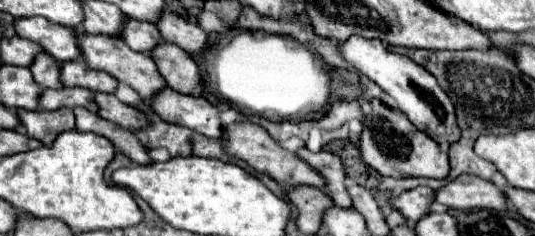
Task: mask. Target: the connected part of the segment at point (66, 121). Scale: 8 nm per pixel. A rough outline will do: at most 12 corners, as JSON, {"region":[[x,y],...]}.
{"region":[[18,109],[26,135],[52,145],[74,129],[72,109]]}

